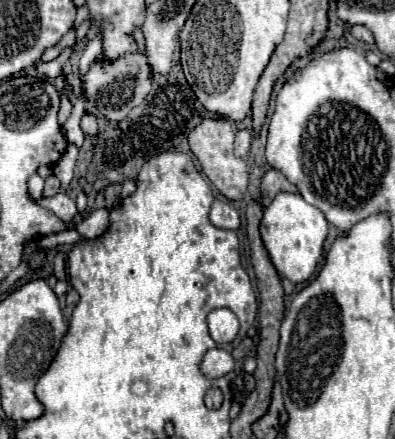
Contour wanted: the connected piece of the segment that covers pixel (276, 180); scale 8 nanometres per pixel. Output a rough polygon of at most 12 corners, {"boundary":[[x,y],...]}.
{"boundary":[[272,168],[260,180],[260,204],[266,208],[278,192],[298,192]]}

